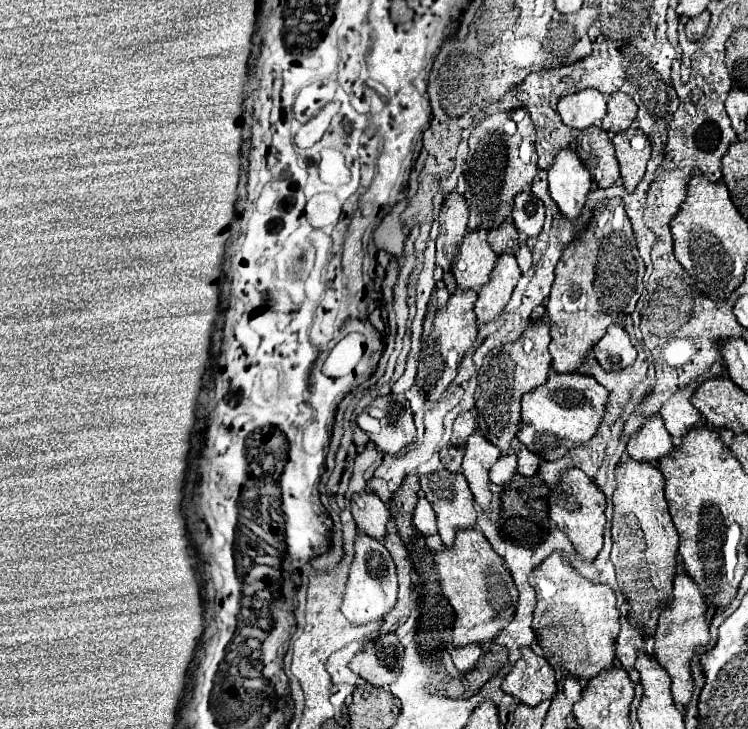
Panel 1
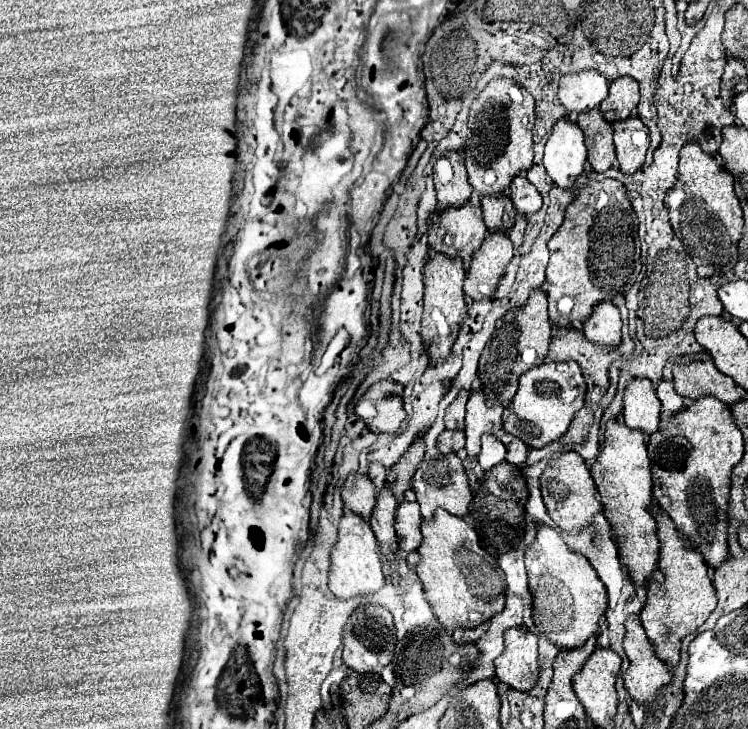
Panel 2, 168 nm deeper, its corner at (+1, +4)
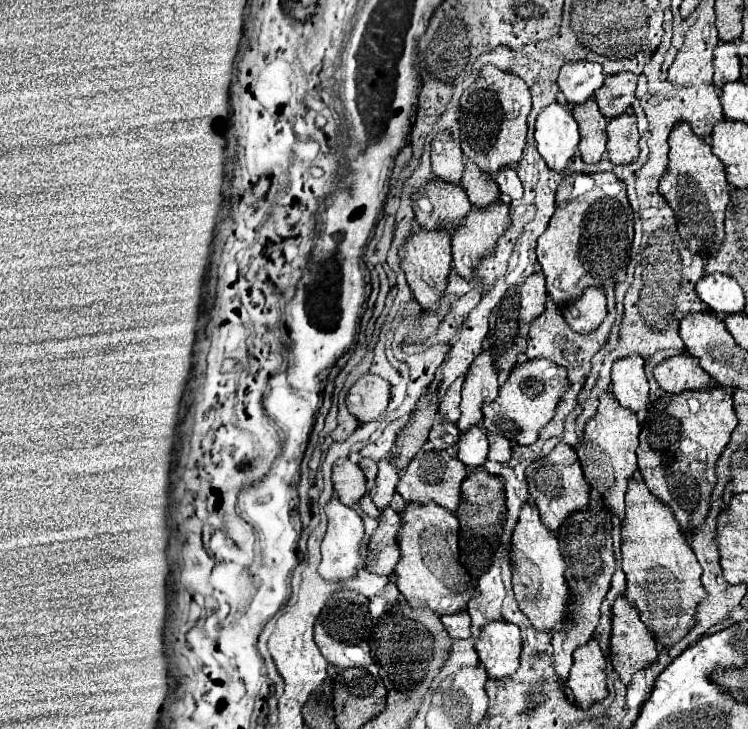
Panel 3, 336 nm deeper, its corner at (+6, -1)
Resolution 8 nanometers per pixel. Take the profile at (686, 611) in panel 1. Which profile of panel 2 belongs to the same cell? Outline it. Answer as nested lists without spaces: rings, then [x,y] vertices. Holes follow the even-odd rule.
[[[653,503],[649,505],[649,511],[657,523],[657,539],[659,539],[657,569],[663,573],[665,581],[657,583],[649,579],[647,603],[641,609],[639,617],[647,631],[647,637],[655,643],[655,653],[659,655],[659,659],[663,659],[671,669],[675,669],[675,665],[679,663],[681,639],[707,621],[707,617],[717,607],[717,595],[713,581],[709,577],[709,567],[703,561],[703,555],[699,555],[699,551],[693,549],[693,545],[685,543],[685,537],[677,531],[675,523],[663,509],[659,509]]]

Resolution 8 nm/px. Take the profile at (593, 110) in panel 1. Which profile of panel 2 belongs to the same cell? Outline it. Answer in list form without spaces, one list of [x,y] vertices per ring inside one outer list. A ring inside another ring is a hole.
[[[593,69],[579,71],[559,79],[559,99],[569,113],[583,113],[599,107],[607,97],[607,87],[609,81]]]

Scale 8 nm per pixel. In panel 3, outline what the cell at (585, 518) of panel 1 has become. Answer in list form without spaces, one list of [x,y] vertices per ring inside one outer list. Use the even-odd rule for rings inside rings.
[[[560,442],[546,458],[532,462],[526,468],[526,480],[528,480],[530,496],[534,496],[536,506],[540,510],[540,518],[542,518],[544,526],[550,530],[558,530],[568,516],[588,508],[590,486],[584,480],[576,450],[564,442]]]

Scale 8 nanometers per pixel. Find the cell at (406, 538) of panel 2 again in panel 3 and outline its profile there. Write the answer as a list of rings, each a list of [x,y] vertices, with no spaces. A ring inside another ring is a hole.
[[[392,508],[382,510],[380,524],[370,538],[370,558],[366,568],[376,574],[390,574],[400,560],[400,548],[396,536],[402,528],[402,516]]]

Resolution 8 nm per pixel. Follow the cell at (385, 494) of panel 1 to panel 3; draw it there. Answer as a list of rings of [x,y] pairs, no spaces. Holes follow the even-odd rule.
[[[362,458],[360,460],[360,468],[364,470],[364,474],[366,474],[366,480],[368,480],[368,484],[372,484],[374,480],[376,480],[376,472],[378,472],[378,464],[372,460],[372,458]]]

